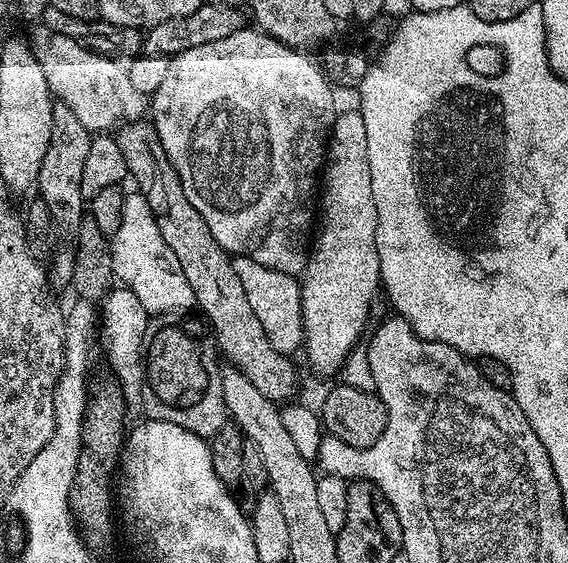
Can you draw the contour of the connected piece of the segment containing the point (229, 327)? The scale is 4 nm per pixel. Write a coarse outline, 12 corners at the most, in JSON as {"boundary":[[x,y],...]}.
{"boundary":[[153,123],[115,139],[183,266],[220,355],[274,402],[294,361],[271,346]]}

